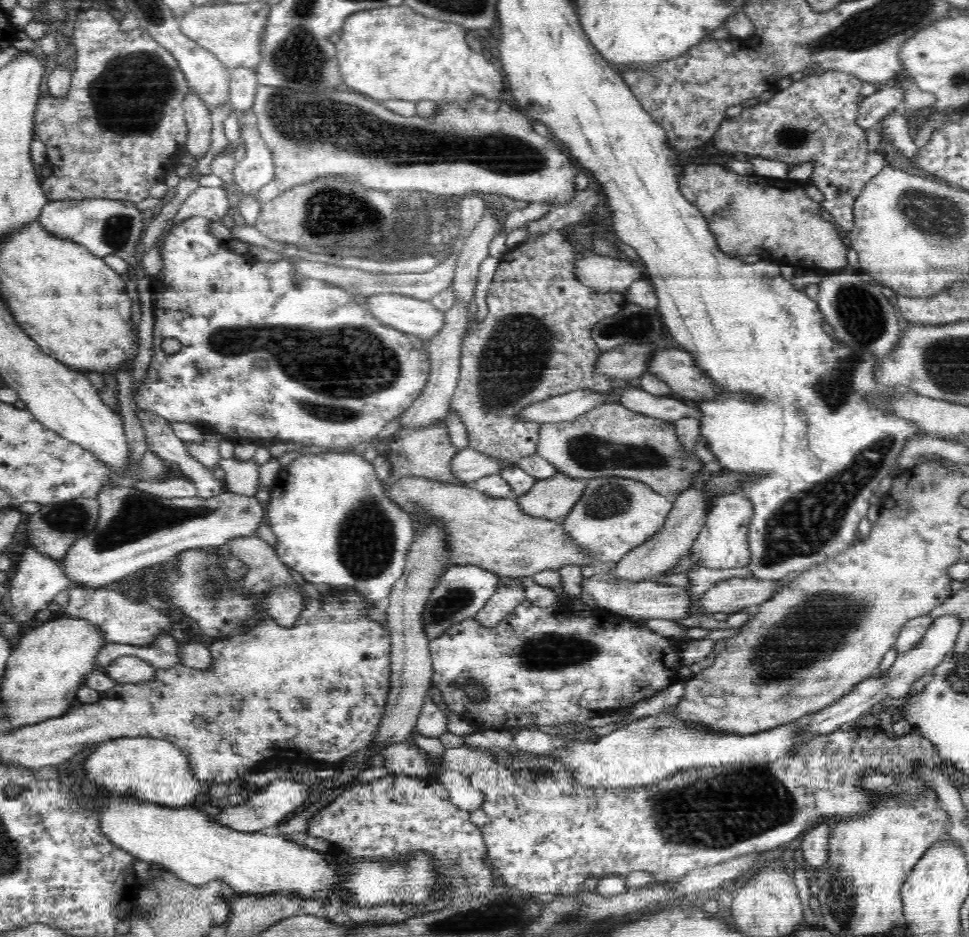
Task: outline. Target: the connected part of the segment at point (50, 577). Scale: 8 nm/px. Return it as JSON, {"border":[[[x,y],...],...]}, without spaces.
{"border":[[[26,551],[22,554],[16,572],[12,576],[12,588],[10,588],[10,612],[12,616],[18,618],[18,622],[26,622],[26,624],[34,624],[34,614],[38,610],[44,610],[53,602],[54,596],[59,592],[68,590],[72,585],[68,583],[68,579],[64,579],[62,571],[60,571],[60,560],[55,562],[48,556],[42,556],[36,551]]]}

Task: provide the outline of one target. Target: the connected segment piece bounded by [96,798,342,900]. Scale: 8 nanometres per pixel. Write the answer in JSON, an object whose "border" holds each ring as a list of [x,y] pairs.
{"border":[[[104,800],[102,810],[96,810],[101,817],[101,826],[105,835],[114,844],[125,849],[135,859],[144,860],[150,865],[165,867],[170,874],[177,879],[185,880],[194,886],[204,886],[210,880],[221,880],[235,890],[236,895],[244,893],[268,893],[284,891],[301,895],[305,898],[326,900],[334,894],[342,896],[338,891],[338,861],[330,863],[326,859],[325,852],[318,852],[307,848],[306,845],[295,846],[287,842],[280,833],[240,833],[234,830],[214,827],[208,823],[206,812],[200,810],[196,804],[194,807],[180,807],[177,809],[151,804],[150,802],[135,802],[135,800]]]}

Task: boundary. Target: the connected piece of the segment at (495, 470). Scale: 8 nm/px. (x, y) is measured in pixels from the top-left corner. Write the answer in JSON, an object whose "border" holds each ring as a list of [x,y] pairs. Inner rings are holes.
{"border":[[[470,447],[458,449],[450,464],[453,475],[464,480],[465,485],[470,485],[474,480],[483,476],[499,474],[506,467],[516,466],[516,464],[506,463],[500,457],[494,457],[490,453],[476,452]]]}

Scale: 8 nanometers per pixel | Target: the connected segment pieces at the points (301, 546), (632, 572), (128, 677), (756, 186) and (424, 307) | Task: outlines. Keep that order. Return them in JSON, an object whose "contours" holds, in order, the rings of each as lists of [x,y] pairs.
{"contours":[[[[327,451],[326,454],[316,454],[316,456],[302,456],[296,462],[292,462],[288,468],[279,472],[271,487],[272,500],[268,504],[268,520],[266,522],[272,526],[274,534],[278,536],[275,546],[278,557],[294,571],[295,575],[311,584],[346,586],[346,588],[358,590],[362,595],[378,600],[380,603],[388,600],[390,590],[394,589],[395,582],[403,576],[407,553],[410,551],[414,539],[414,525],[411,523],[409,513],[388,497],[386,487],[382,485],[382,480],[377,475],[376,468],[372,463],[366,461],[362,456],[358,456],[358,454],[338,454],[338,451]]],[[[722,469],[719,472],[710,473],[709,477],[703,480],[701,487],[688,487],[686,490],[682,490],[677,495],[672,510],[669,512],[661,530],[649,542],[634,548],[634,551],[630,551],[624,559],[615,562],[616,566],[609,571],[609,574],[616,579],[635,583],[652,578],[656,574],[672,568],[696,541],[699,531],[702,530],[706,522],[706,515],[710,512],[712,500],[720,498],[720,496],[726,496],[726,494],[739,494],[746,484],[750,484],[754,480],[760,480],[760,478],[764,478],[764,473],[760,473],[760,471],[742,473]]],[[[132,654],[116,658],[104,674],[118,683],[138,683],[152,680],[155,666]]],[[[722,165],[684,166],[684,176],[680,178],[680,191],[693,206],[696,206],[705,216],[710,230],[716,236],[717,244],[726,253],[742,256],[759,254],[764,260],[776,264],[814,264],[829,272],[845,270],[847,266],[845,234],[839,231],[831,219],[824,214],[822,204],[811,200],[806,193],[805,184],[784,177],[778,179],[759,175],[740,175]]],[[[377,294],[369,296],[365,308],[385,325],[416,334],[428,340],[438,334],[445,324],[445,313],[434,310],[430,300],[418,300],[401,294]]]]}

